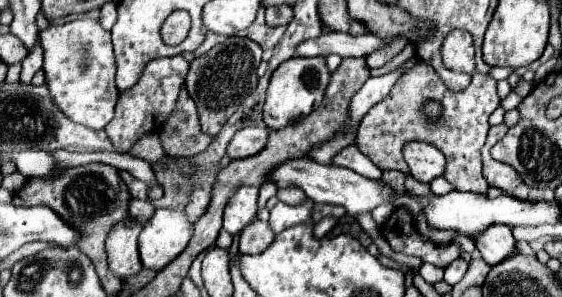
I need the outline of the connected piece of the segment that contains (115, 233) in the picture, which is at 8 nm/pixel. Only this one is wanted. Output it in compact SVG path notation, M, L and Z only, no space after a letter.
M116 224L114 230L108 232L106 236L106 254L108 254L108 268L118 276L118 278L128 278L138 274L142 270L140 254L136 248L136 238L142 230L142 224L126 226L126 224Z

